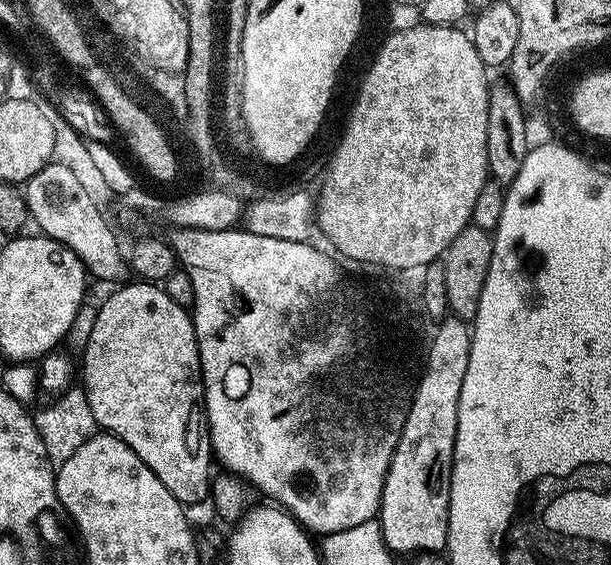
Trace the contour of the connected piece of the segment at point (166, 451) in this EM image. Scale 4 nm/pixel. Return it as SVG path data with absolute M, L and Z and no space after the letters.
M154 282L130 283L115 287L118 289L97 305L96 326L80 352L80 388L101 431L123 440L183 506L198 504L212 488L212 449L204 435L202 363L194 321L187 309L168 298L165 287Z

